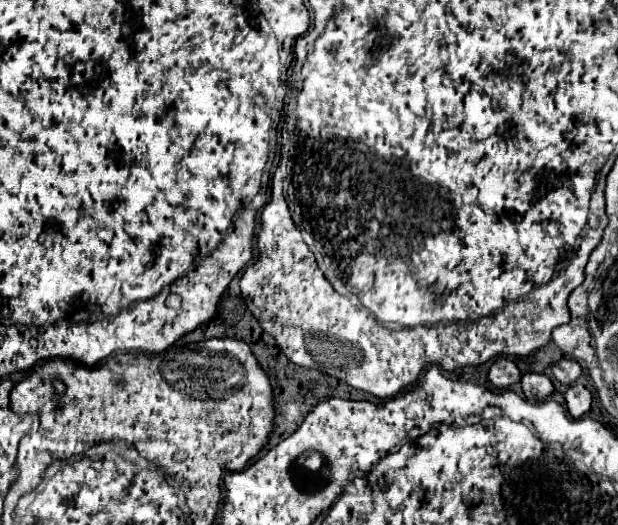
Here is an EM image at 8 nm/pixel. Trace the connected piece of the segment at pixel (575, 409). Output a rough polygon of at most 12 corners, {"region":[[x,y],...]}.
{"region":[[580,383],[564,393],[574,419],[590,409],[592,395]]}

